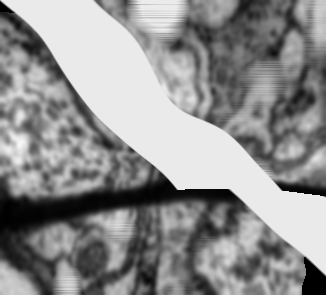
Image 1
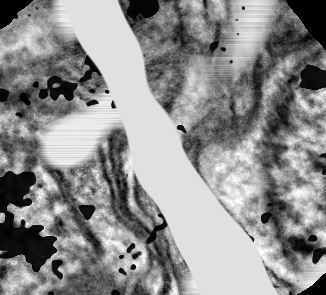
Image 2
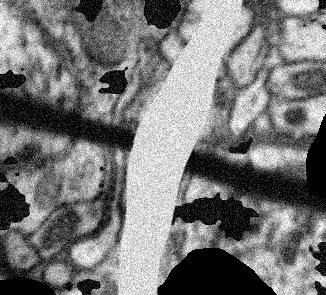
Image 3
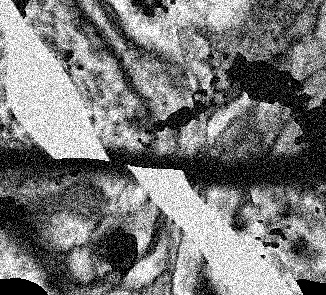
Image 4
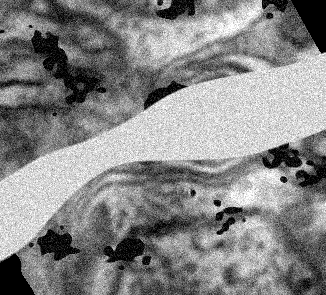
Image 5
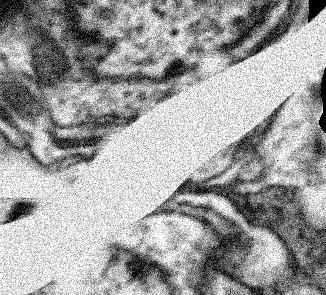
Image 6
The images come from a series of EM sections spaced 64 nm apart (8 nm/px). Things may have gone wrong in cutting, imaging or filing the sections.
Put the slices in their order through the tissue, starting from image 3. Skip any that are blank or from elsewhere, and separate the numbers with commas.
3, 5, 2, 1, 4, 6

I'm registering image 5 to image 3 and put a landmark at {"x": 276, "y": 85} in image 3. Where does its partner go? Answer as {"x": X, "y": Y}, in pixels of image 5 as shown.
{"x": 5, "y": 14}

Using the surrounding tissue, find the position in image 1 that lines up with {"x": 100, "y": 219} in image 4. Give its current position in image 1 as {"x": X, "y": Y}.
{"x": 88, "y": 227}

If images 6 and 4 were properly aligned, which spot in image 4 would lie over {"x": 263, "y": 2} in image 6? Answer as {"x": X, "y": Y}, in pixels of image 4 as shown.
{"x": 74, "y": 14}

